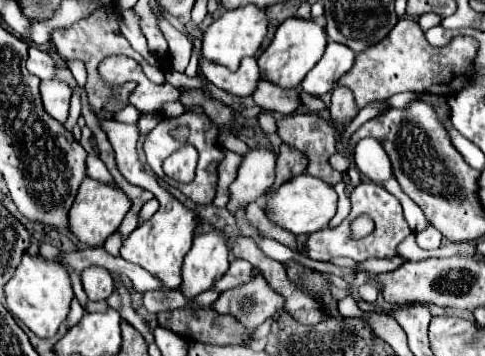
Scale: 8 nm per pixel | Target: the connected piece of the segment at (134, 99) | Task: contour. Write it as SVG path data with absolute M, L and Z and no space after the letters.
M142 80L134 92L130 92L128 102L136 106L140 112L154 112L160 110L160 106L168 100L178 100L180 90L174 88L170 82L164 84L154 84L150 80Z

